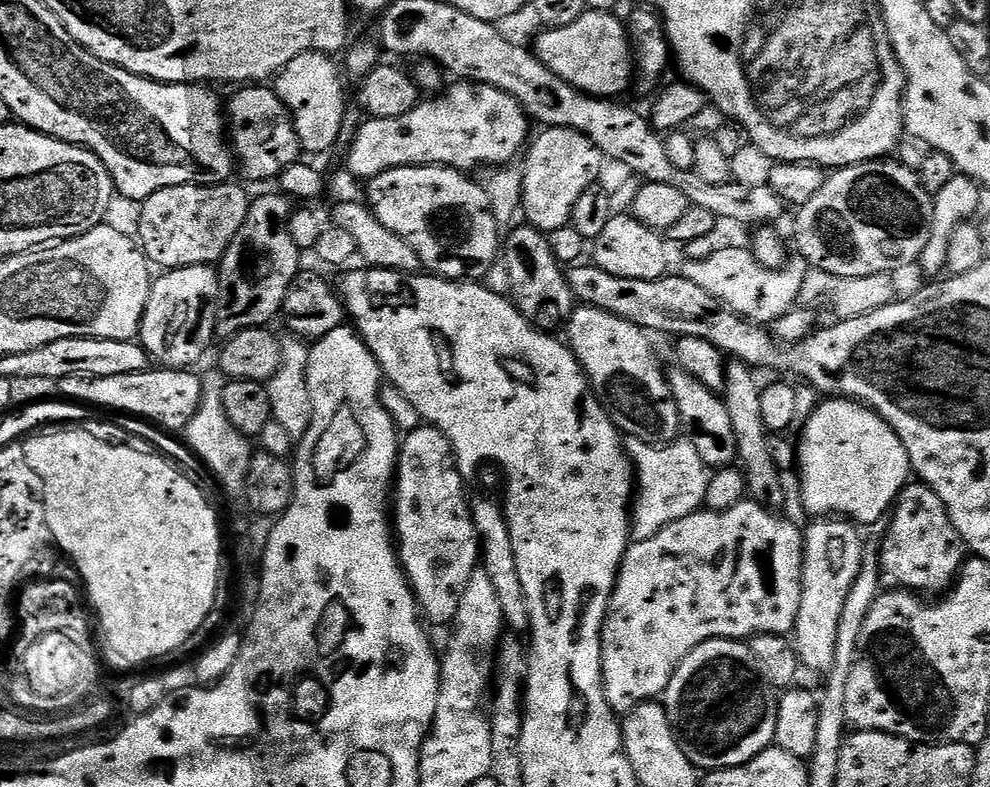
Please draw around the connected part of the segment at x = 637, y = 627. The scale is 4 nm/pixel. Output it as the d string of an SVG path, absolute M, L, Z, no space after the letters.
M745 498L740 501L738 506L734 506L730 510L725 512L709 512L707 510L701 510L690 514L686 518L682 518L678 522L674 522L670 526L666 526L658 534L654 534L654 538L649 540L641 540L633 543L629 547L628 551L624 553L624 563L620 566L620 571L616 578L616 589L612 592L612 600L608 603L608 615L604 617L604 629L600 635L600 645L602 646L602 674L604 675L604 693L608 699L608 705L611 706L613 712L617 714L627 714L634 711L640 704L646 704L655 701L657 698L663 697L664 691L668 689L668 683L670 678L678 670L678 666L686 658L686 654L690 654L690 650L694 650L702 642L707 640L739 640L741 642L747 641L749 638L758 635L774 635L774 636L788 636L789 633L795 629L796 619L798 618L798 612L800 610L800 603L802 602L802 580L804 578L804 532L802 528L799 528L796 524L791 524L788 520L783 520L782 517L776 516L777 514L773 509L763 505L757 504L755 500L751 498Z

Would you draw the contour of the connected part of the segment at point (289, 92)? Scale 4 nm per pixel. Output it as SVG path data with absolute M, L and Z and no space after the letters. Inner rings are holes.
M307 52L298 54L274 80L274 90L280 101L288 108L301 149L308 152L328 152L341 139L340 131L344 125L344 84L340 81L341 69L331 55L326 52Z

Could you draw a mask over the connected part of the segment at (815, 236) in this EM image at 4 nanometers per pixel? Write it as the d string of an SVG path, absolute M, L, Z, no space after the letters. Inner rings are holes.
M885 158L882 160L868 160L865 164L851 164L845 168L835 169L829 175L826 183L822 186L822 190L818 190L818 194L814 194L814 198L810 198L810 202L799 205L796 216L796 244L800 247L799 255L815 271L825 272L826 274L834 274L842 278L870 278L870 274L897 274L903 268L908 268L911 264L915 265L919 261L920 255L926 250L926 242L930 242L932 237L932 219L934 218L934 206L932 201L933 193L924 189L920 181L919 171L915 167L907 168L904 164L899 164L896 158Z

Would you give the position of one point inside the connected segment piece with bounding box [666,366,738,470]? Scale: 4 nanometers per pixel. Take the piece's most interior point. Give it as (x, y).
(703, 416)

